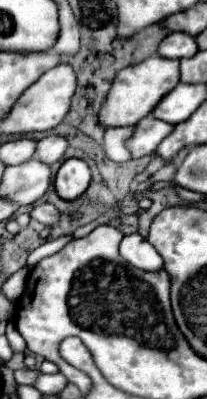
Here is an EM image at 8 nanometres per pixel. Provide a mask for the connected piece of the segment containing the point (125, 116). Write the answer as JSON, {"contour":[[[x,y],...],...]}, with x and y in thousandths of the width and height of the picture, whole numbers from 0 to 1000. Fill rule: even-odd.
{"contour":[[[725,140],[676,160],[618,165],[570,180],[570,190],[541,206],[541,221],[522,231],[522,246],[483,276],[483,306],[502,316],[647,316],[676,306],[676,296],[705,296],[734,286],[734,276],[773,261],[773,251],[841,226],[841,216],[870,206],[870,175],[860,150],[812,150],[783,140]]]}

